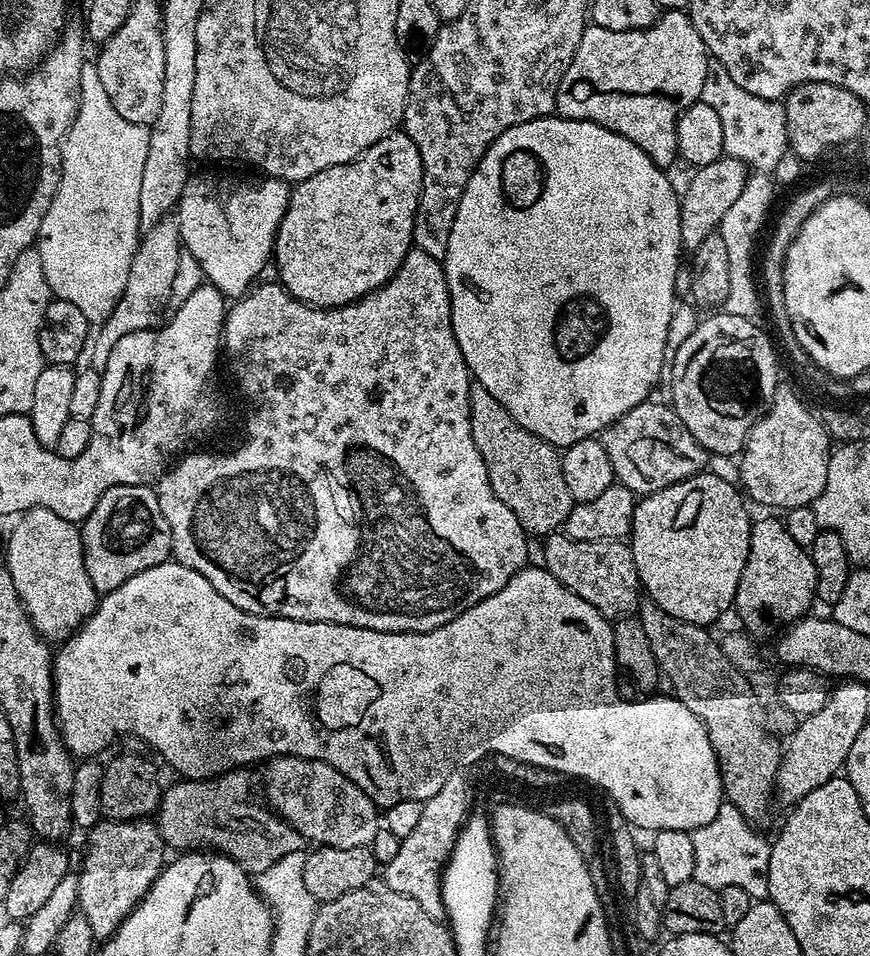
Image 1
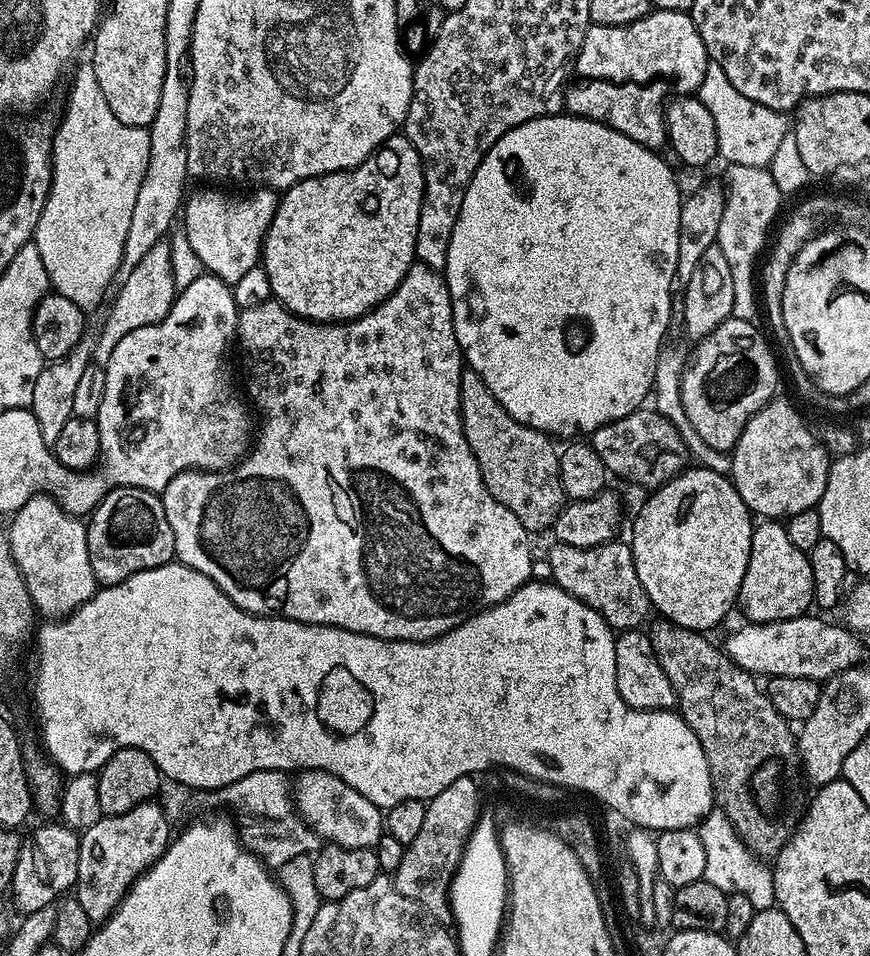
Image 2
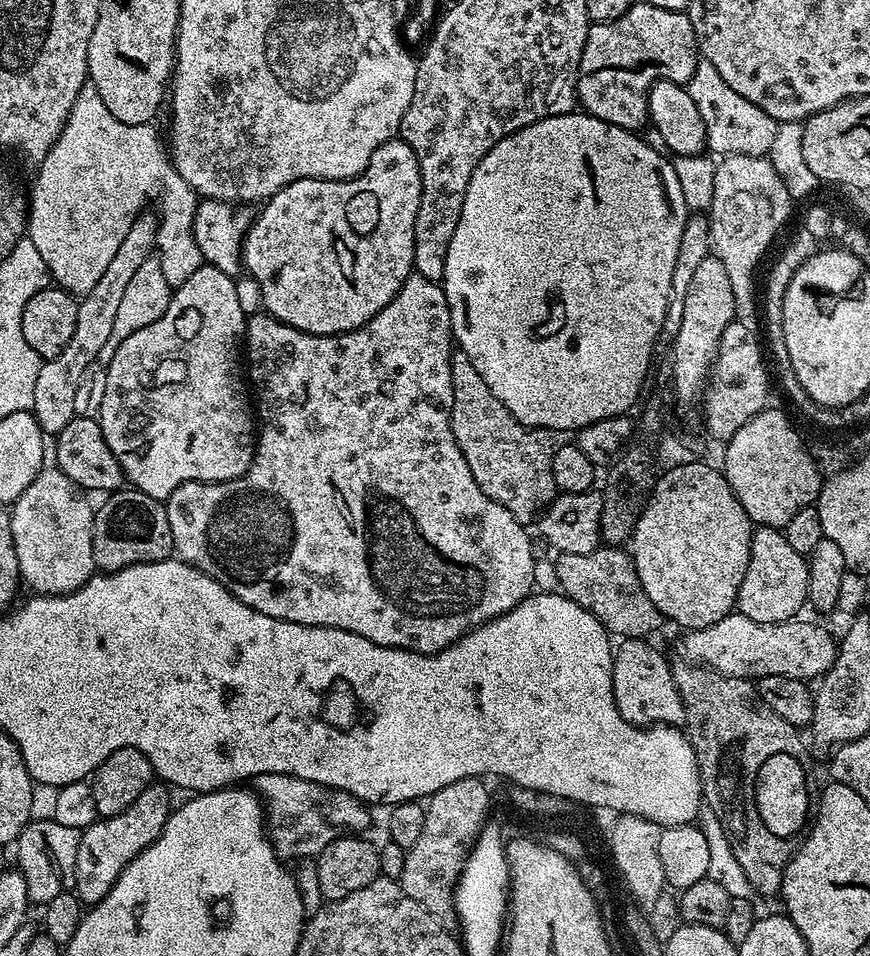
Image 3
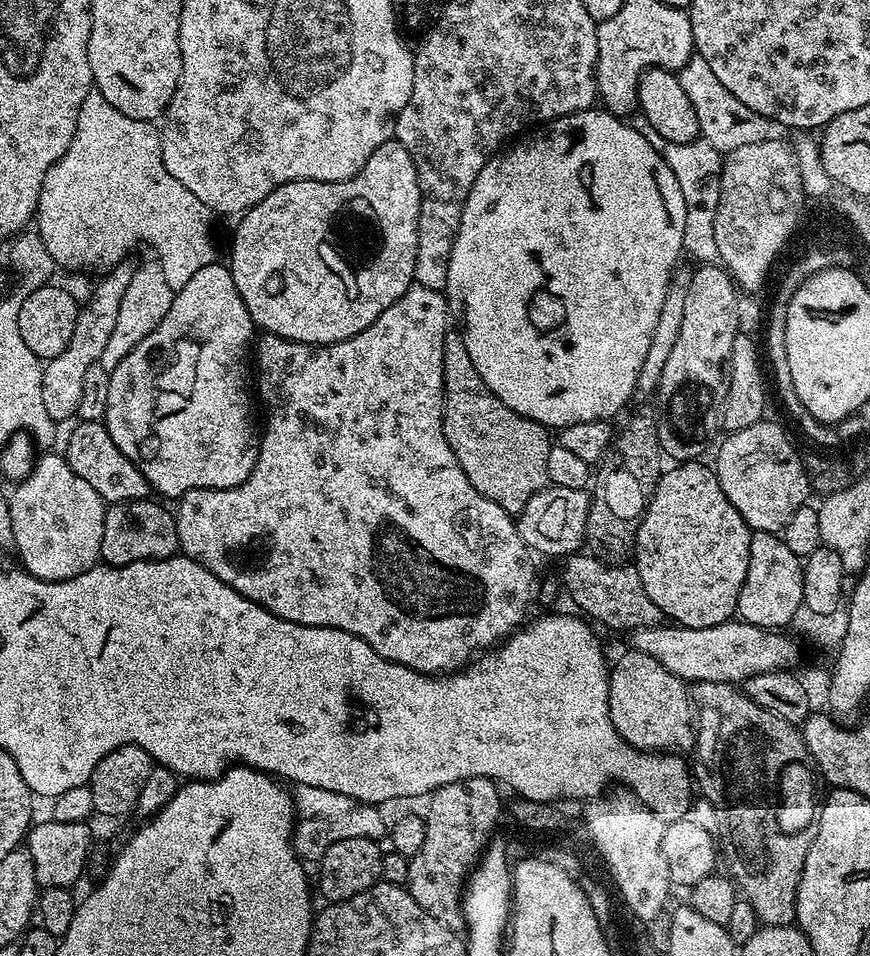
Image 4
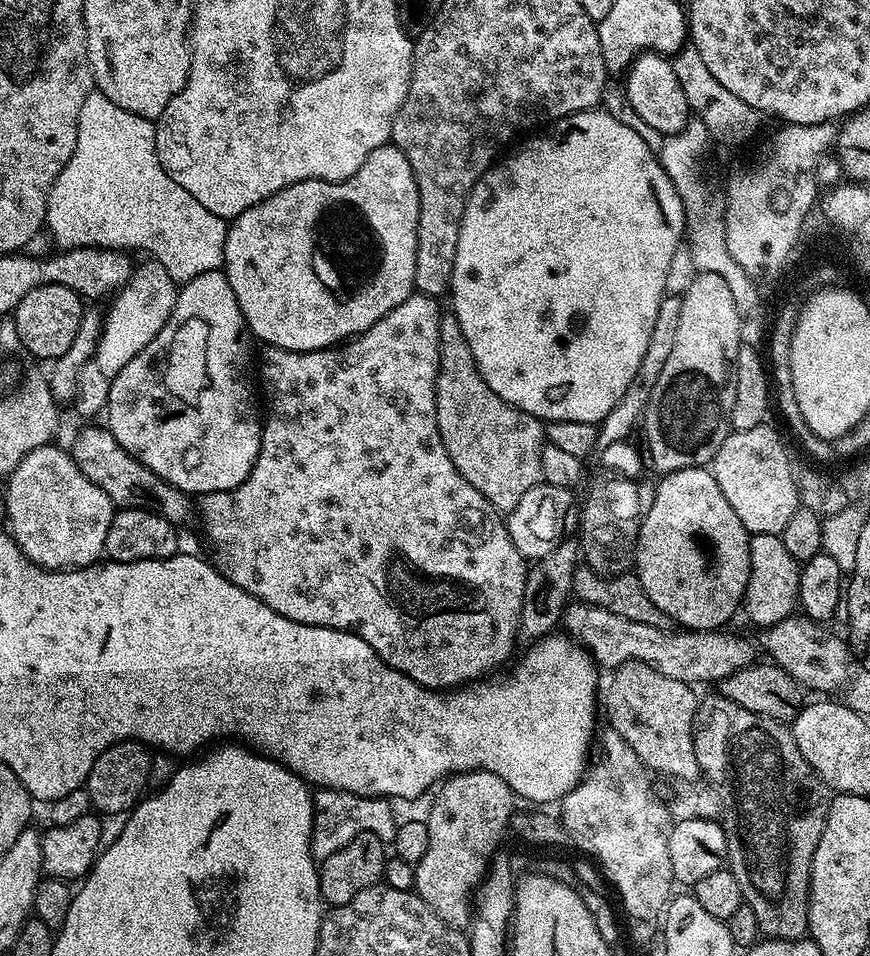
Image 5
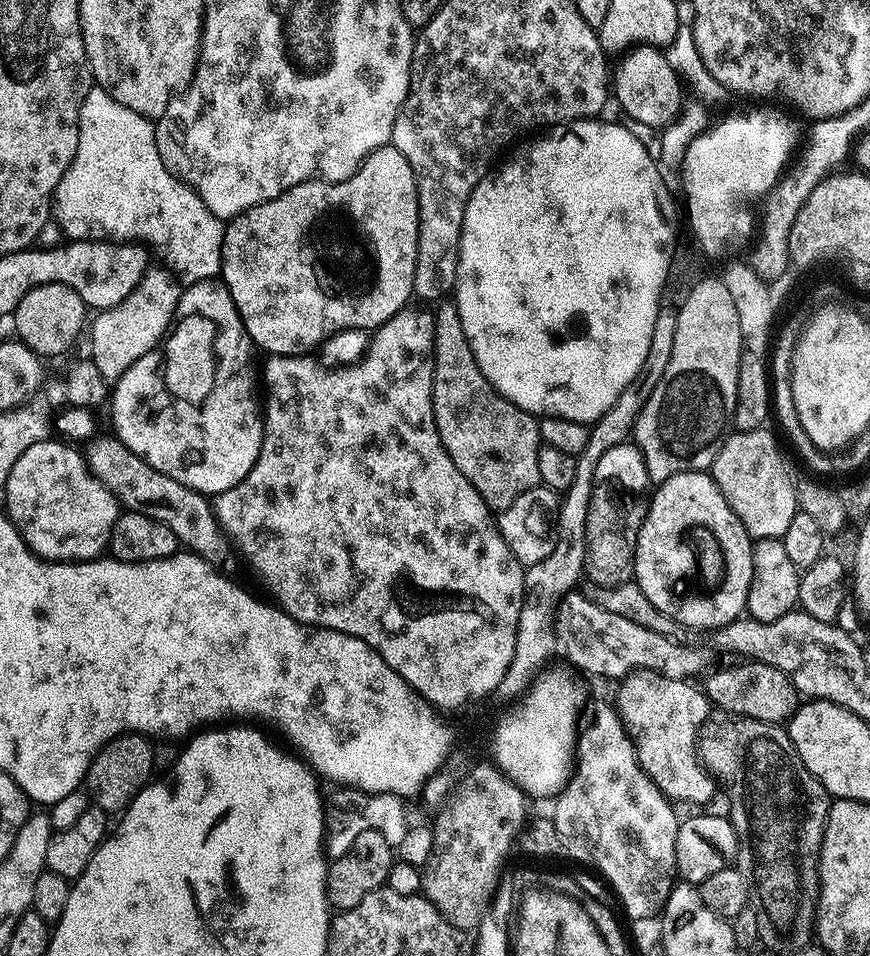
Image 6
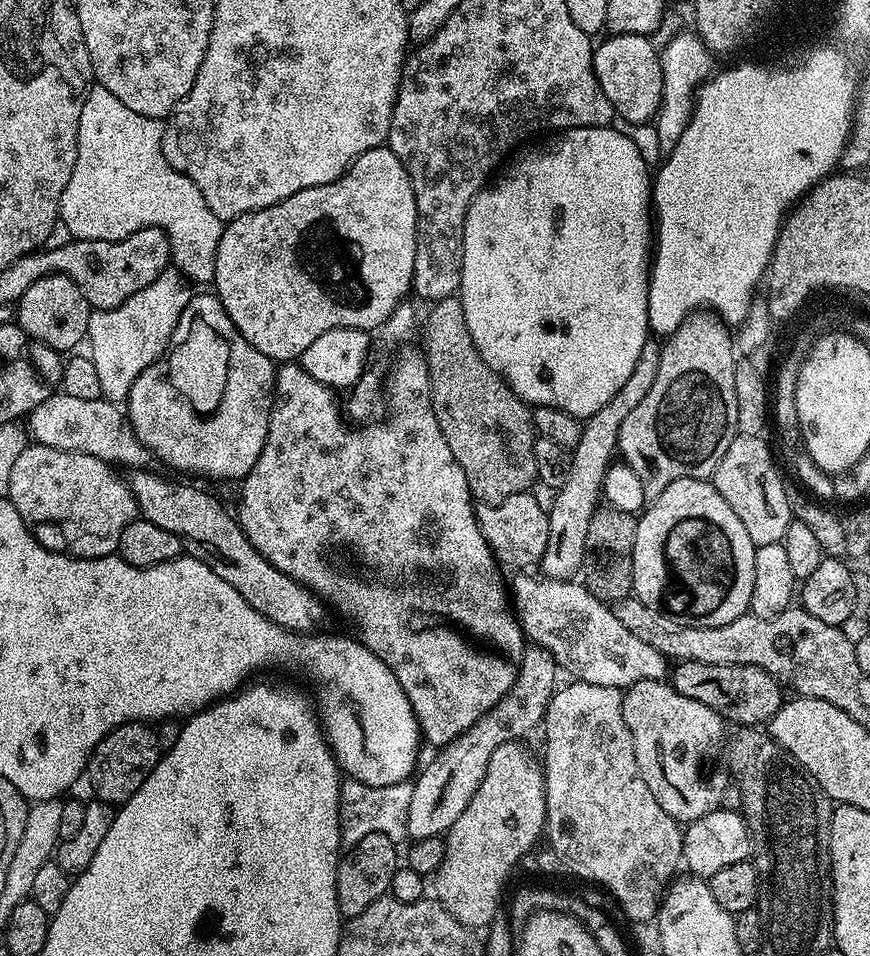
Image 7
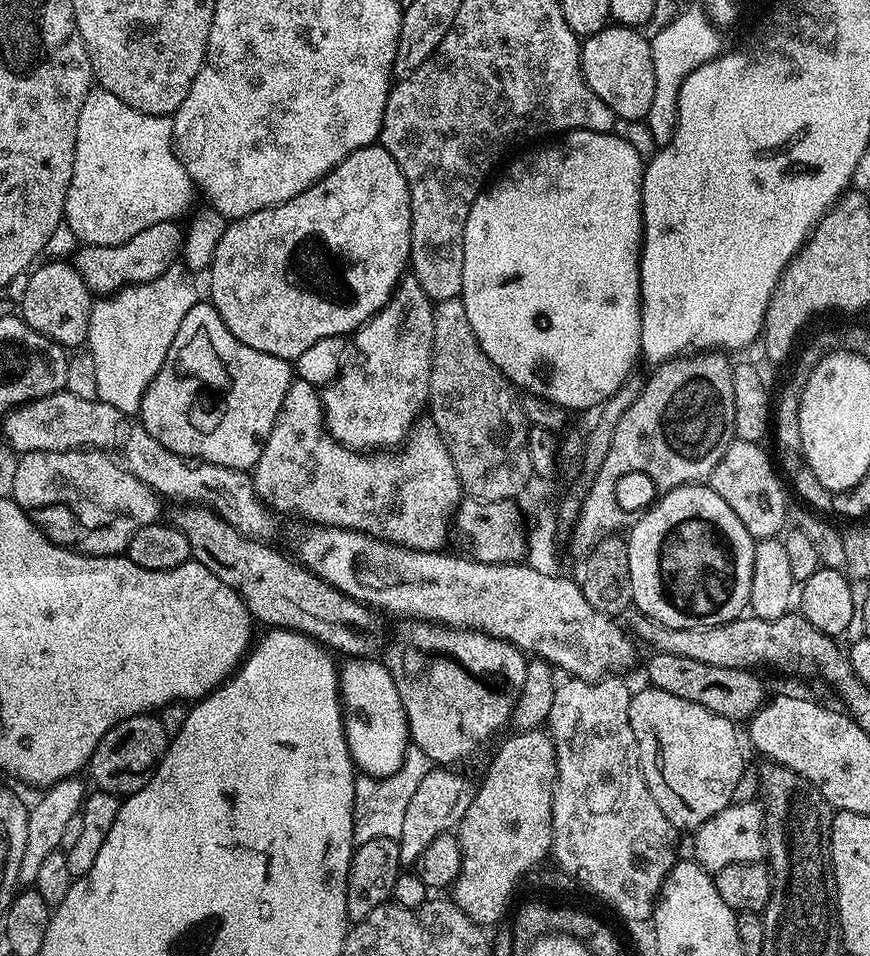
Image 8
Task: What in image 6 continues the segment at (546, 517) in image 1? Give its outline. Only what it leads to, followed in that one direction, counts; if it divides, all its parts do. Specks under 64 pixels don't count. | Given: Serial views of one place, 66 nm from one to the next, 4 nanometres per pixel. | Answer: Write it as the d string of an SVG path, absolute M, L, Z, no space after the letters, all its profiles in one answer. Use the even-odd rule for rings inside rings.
M444 302L437 308L440 309L435 309L432 317L432 405L440 441L454 466L458 466L489 508L509 508L514 498L540 484L538 450L542 441L537 417L502 398L502 394L490 386L486 374L478 370L455 303Z

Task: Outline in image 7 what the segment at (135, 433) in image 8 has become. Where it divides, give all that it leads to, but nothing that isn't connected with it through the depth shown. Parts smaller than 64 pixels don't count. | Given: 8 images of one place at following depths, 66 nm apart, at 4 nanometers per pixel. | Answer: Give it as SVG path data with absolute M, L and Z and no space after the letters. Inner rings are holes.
M61 391L46 398L26 417L26 431L33 441L54 450L81 452L107 460L113 466L127 470L144 470L153 463L154 457L145 444L134 434L132 423L122 411L119 403L111 400L90 398L70 398ZM121 464L121 465L120 465Z

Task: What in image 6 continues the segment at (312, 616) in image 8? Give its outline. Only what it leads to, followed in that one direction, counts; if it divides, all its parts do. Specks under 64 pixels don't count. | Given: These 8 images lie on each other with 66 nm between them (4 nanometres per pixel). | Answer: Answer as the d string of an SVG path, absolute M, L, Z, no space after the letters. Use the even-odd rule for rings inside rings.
M96 438L83 449L82 455L88 468L96 477L98 482L116 496L121 509L130 512L144 512L150 518L170 526L174 530L177 541L187 546L195 555L209 562L220 562L230 553L230 541L225 536L220 524L216 520L216 513L212 510L212 500L202 492L195 492L182 482L174 482L166 474L154 470L138 454L134 454L121 440L109 438L100 440Z

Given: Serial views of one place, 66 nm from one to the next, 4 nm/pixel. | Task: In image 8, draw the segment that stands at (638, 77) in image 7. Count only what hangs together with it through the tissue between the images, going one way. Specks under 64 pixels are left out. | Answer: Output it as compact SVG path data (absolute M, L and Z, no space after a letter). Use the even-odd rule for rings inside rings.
M609 26L602 29L598 34L583 37L580 45L580 69L584 80L610 106L610 110L621 121L640 120L643 121L650 110L650 102L654 102L654 58L652 57L652 46L649 37L643 36L643 31L632 26Z

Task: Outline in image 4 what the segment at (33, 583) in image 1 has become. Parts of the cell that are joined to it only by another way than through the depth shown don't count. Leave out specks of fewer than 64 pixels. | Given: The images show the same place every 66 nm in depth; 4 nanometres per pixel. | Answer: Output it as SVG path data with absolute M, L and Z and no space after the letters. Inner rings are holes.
M63 455L44 456L32 465L32 473L19 481L11 489L8 509L10 522L14 530L14 552L20 555L19 563L24 571L39 580L69 580L86 570L97 567L102 546L102 526L104 525L104 499L90 486L70 470Z

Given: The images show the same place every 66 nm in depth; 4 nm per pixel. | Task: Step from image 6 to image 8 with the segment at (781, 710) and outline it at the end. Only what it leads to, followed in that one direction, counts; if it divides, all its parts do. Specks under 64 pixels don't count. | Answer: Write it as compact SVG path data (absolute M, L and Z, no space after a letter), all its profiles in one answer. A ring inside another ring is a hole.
M656 652L648 660L647 683L658 690L666 690L666 694L686 698L686 702L698 702L698 706L706 706L706 710L722 714L727 720L747 722L766 702L764 684L754 673L747 668L710 666L706 662L694 662L694 658Z

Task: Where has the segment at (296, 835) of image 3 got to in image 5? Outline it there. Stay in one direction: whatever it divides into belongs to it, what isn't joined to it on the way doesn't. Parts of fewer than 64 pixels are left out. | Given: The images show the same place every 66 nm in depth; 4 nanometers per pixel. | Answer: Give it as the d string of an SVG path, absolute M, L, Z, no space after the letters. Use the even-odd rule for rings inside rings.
M321 788L312 801L312 859L319 862L330 858L334 850L342 850L350 838L369 832L382 841L395 838L397 818L392 817L392 808L387 799L374 796L359 796L353 792L340 792L337 788Z

